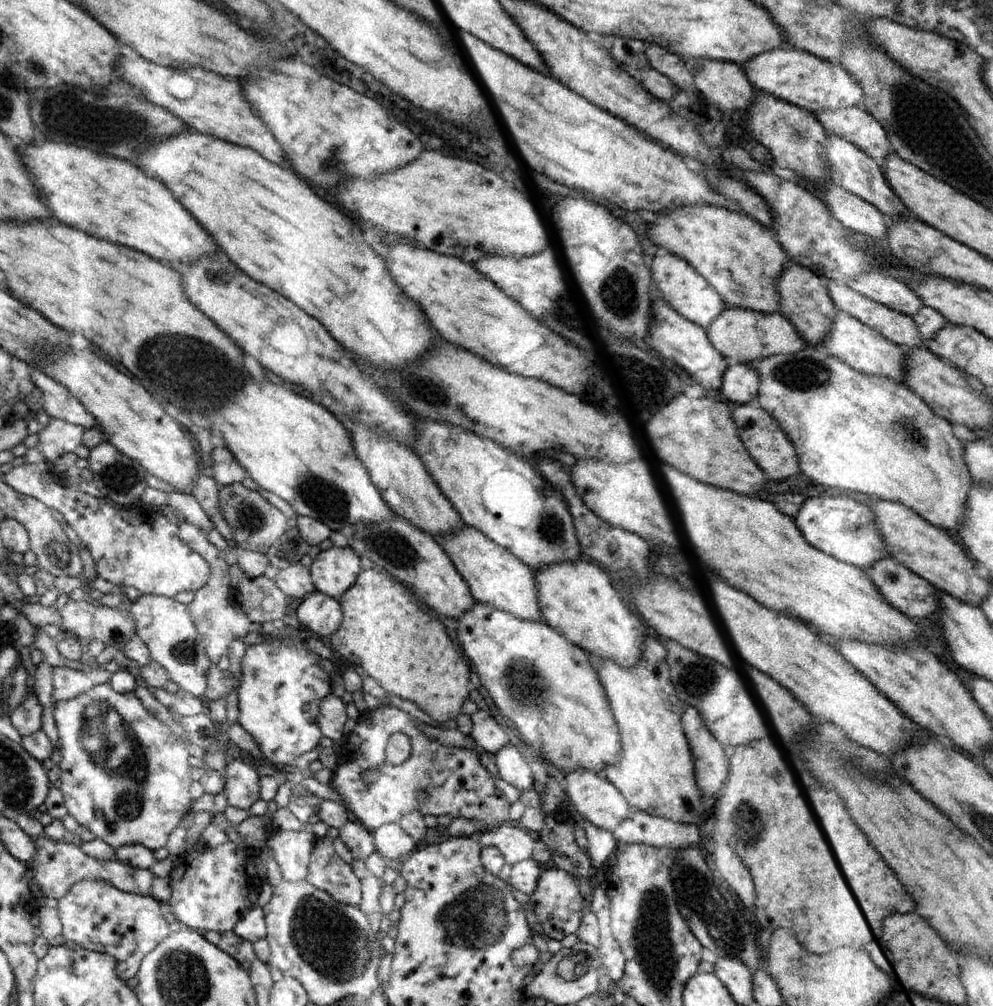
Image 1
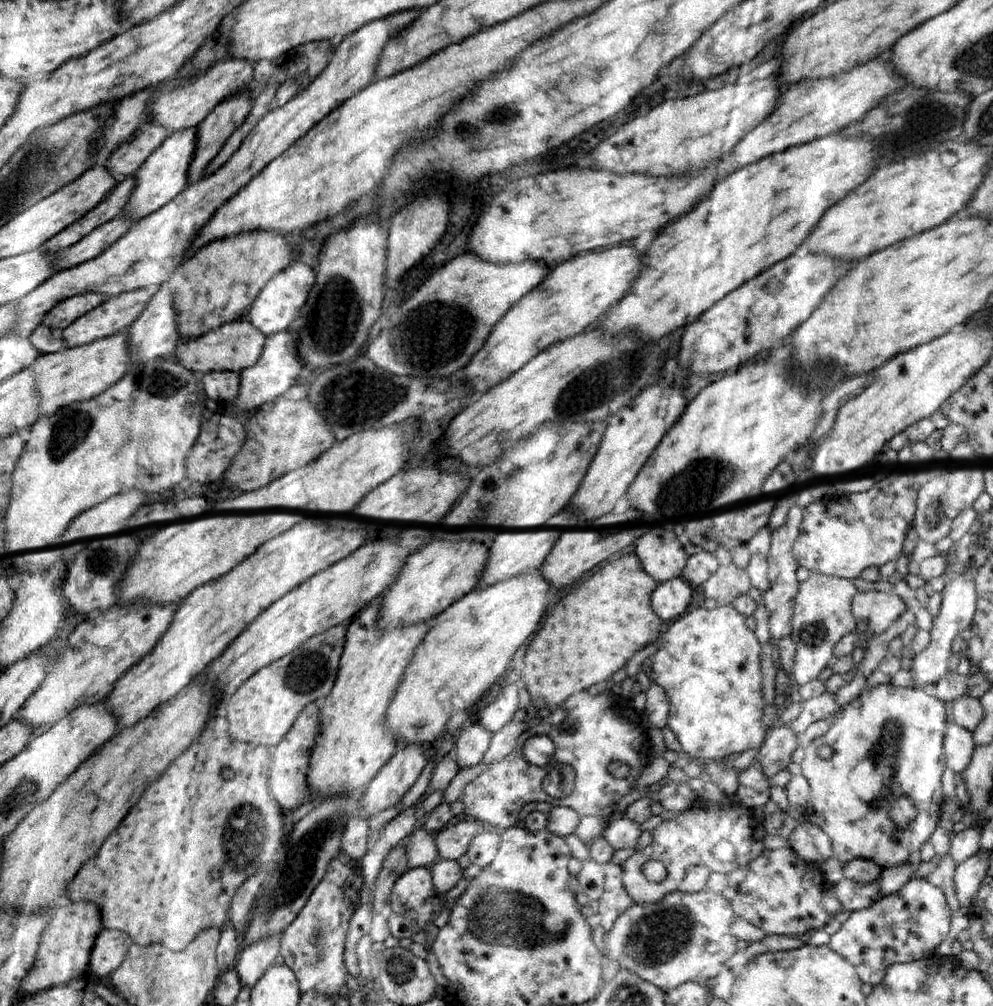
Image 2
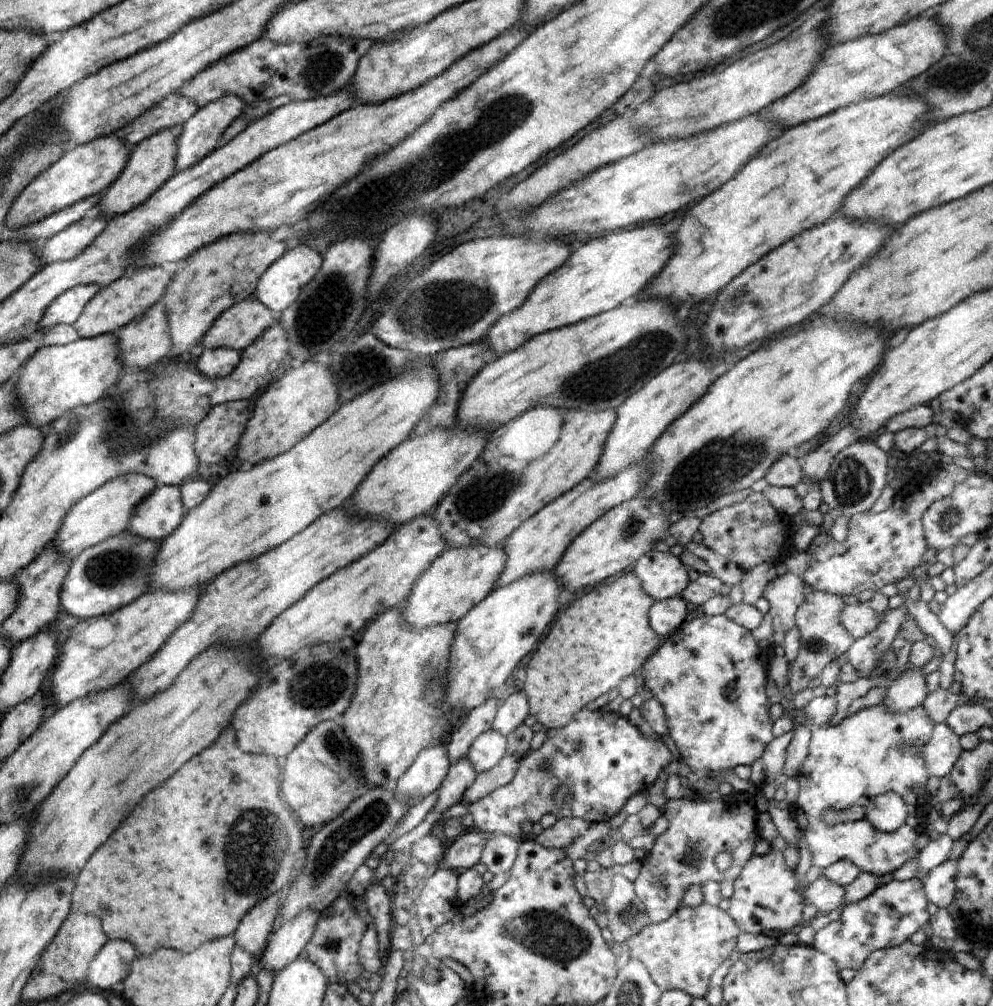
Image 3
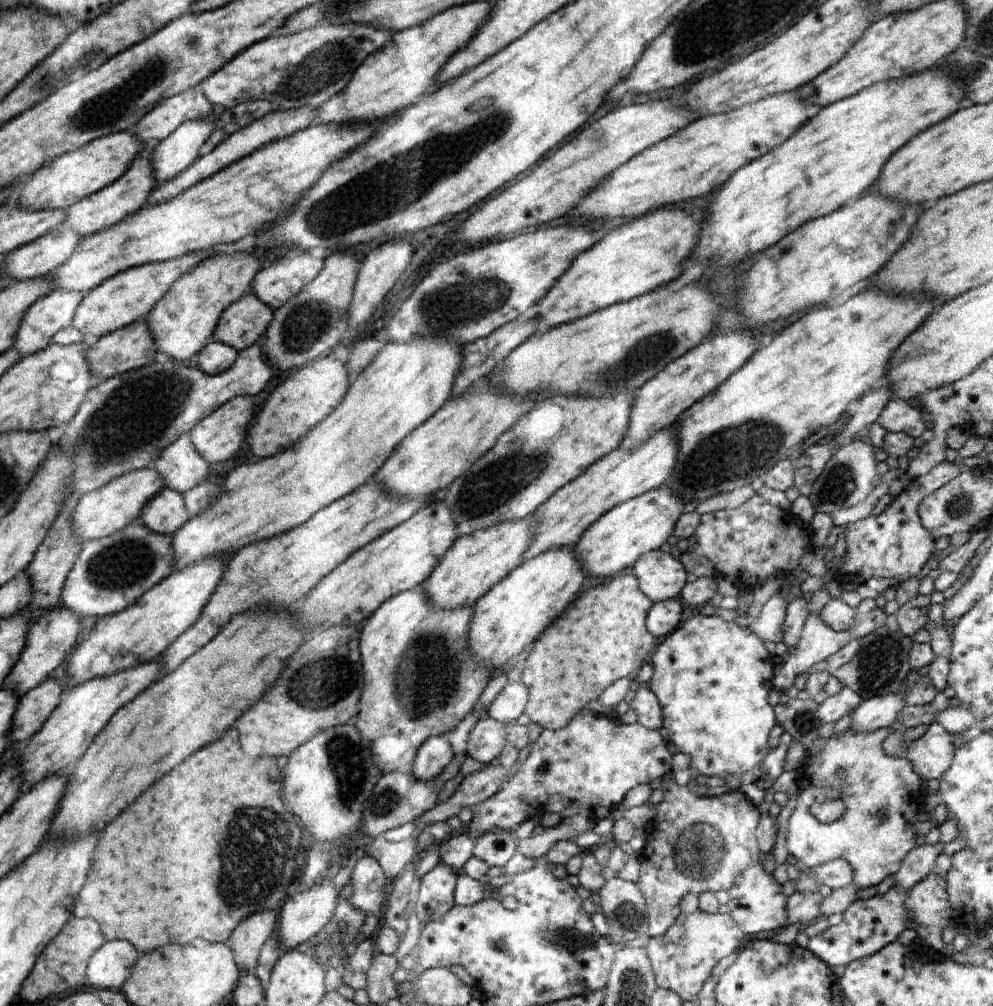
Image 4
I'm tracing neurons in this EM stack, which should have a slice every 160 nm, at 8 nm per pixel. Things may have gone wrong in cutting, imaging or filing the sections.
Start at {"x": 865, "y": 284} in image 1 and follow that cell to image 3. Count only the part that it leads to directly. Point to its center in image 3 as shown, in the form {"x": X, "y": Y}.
{"x": 69, "y": 308}

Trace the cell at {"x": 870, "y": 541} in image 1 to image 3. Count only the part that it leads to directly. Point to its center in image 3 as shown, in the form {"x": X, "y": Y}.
{"x": 163, "y": 513}

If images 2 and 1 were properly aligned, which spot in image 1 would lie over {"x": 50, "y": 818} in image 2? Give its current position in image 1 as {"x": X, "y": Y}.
{"x": 938, "y": 828}

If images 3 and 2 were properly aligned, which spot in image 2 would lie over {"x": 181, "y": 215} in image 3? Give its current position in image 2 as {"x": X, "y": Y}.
{"x": 173, "y": 234}

